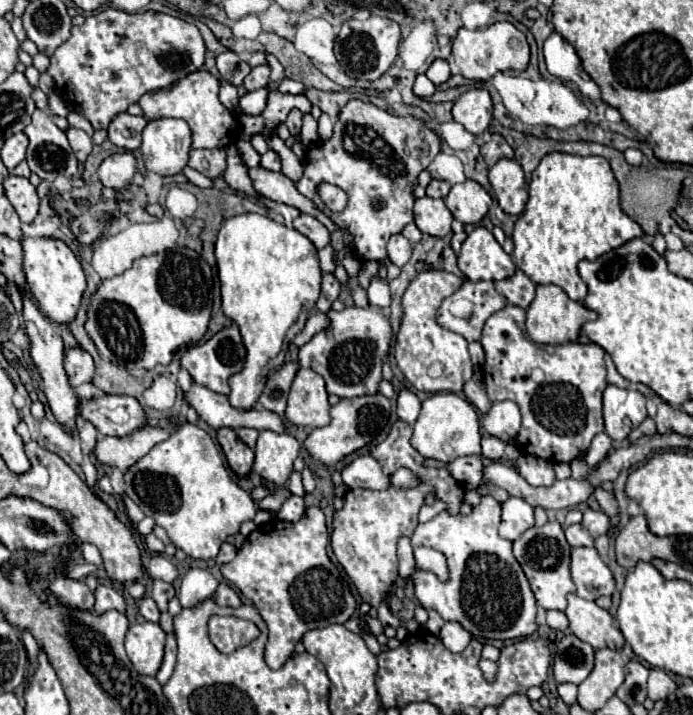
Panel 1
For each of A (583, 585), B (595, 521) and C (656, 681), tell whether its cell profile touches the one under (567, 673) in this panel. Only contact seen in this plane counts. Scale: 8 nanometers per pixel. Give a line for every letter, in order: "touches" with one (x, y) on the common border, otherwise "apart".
A: apart
B: apart
C: apart

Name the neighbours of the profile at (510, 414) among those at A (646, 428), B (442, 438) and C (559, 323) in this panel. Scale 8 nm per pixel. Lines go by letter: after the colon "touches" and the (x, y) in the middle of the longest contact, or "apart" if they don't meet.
A: apart
B: touches (480, 425)
C: apart

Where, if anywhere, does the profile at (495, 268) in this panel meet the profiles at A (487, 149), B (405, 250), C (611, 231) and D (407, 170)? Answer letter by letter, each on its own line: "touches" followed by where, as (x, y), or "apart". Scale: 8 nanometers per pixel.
A: apart
B: apart
C: touches (513, 262)
D: apart

